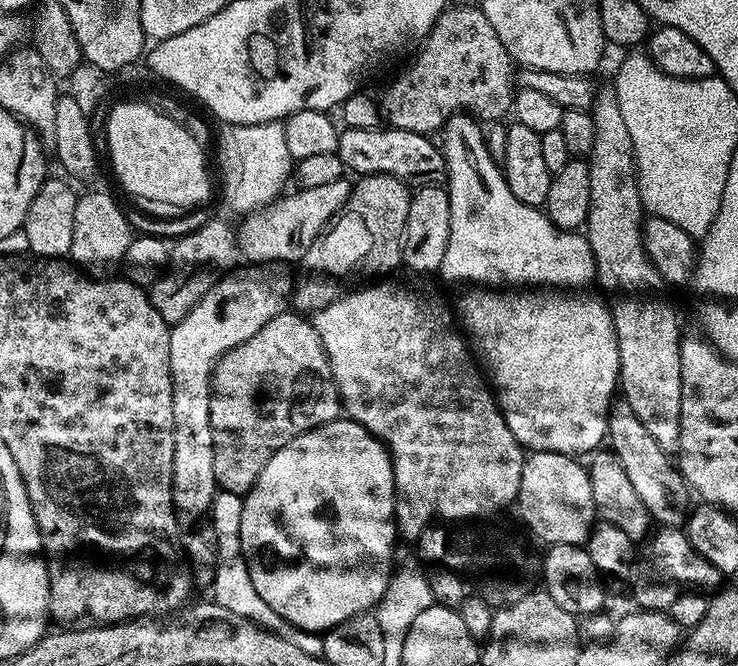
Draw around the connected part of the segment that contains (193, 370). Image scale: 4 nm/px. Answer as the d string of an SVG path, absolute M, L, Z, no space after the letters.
M252 264L237 267L218 281L182 318L170 328L170 374L174 398L174 478L172 505L185 521L209 515L218 491L214 474L214 434L210 426L212 372L216 363L234 346L254 338L270 318L285 311L294 287L283 267Z

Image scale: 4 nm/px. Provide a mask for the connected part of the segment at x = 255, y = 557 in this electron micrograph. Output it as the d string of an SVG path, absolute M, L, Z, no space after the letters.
M337 418L317 428L309 428L298 438L286 442L282 450L278 450L266 462L262 474L254 482L254 486L243 497L242 522L240 523L240 548L244 552L244 561L248 564L248 573L254 582L254 590L258 590L258 598L262 598L265 609L284 620L289 620L296 628L305 628L308 632L323 633L335 624L341 624L351 616L360 612L375 609L387 588L389 577L394 571L392 564L392 547L398 541L396 530L396 487L394 486L394 470L392 458L388 455L386 445L370 430L366 430L358 422L347 418Z

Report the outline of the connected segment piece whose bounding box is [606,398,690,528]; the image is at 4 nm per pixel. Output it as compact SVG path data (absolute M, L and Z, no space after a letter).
M622 398L613 399L612 405L608 408L606 440L610 445L610 451L618 458L618 462L622 462L622 467L626 469L626 474L634 485L634 491L638 493L638 498L642 498L653 521L666 528L680 528L690 511L689 485L685 484L679 467L673 461L672 464L668 461L671 460L669 453L664 452L662 446L658 446L658 442L650 438L646 426L638 422L638 414L630 410L630 402Z

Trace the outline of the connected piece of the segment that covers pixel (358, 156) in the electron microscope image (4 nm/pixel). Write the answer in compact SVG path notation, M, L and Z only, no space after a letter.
M345 127L339 131L339 144L336 147L336 153L341 162L343 162L345 169L348 169L350 172L356 172L355 175L372 175L374 173L390 173L394 177L398 177L401 181L405 184L417 188L422 185L428 184L437 184L441 183L447 177L447 168L445 166L445 158L443 154L443 149L436 143L436 145L431 141L433 140L429 135L425 133L420 133L416 131L408 131L402 130L401 128L394 128L394 127L385 127L385 128L358 128L358 127Z

